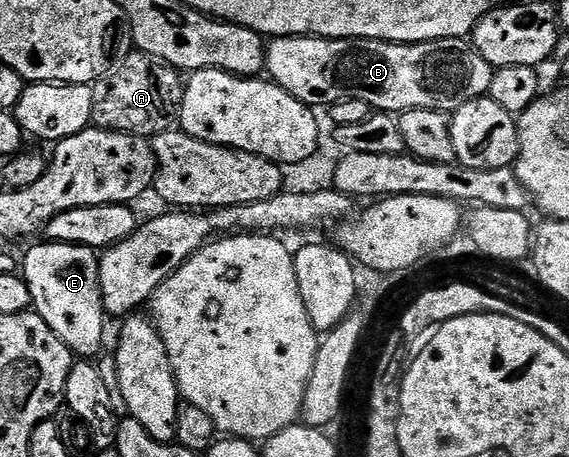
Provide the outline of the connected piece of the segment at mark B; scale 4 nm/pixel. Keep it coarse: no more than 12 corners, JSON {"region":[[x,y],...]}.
{"region":[[274,37],[265,69],[310,107],[449,115],[494,66],[463,37]]}

